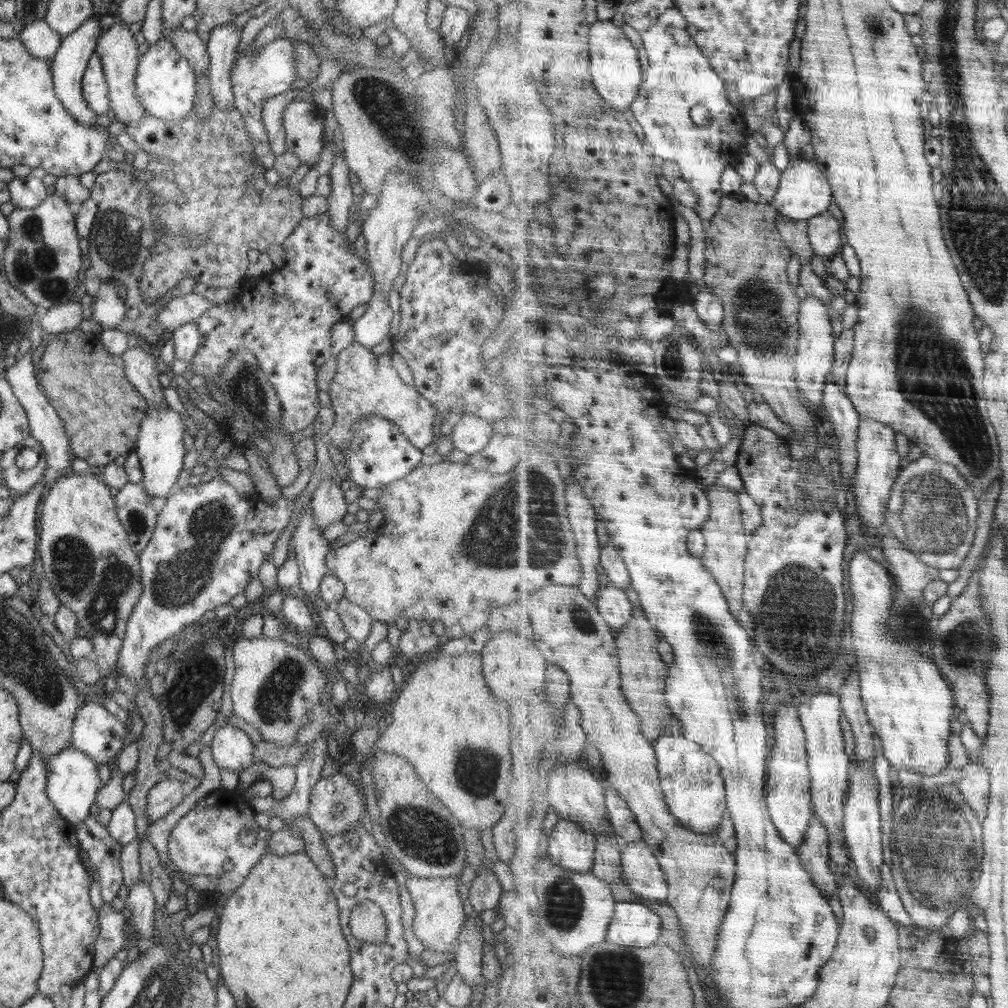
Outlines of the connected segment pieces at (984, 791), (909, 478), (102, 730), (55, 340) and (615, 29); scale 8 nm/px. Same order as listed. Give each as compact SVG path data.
M969 762L961 768L963 779L958 783L971 808L981 821L989 815L991 802L991 774L984 763Z
M924 454L923 458L909 462L896 482L888 504L887 514L885 514L887 531L894 532L906 544L906 548L910 552L920 556L928 564L936 566L935 568L941 571L960 569L964 567L964 562L970 556L972 546L976 542L978 520L980 520L978 501L971 484L966 481L966 478L954 464Z
M83 701L72 726L72 746L98 764L109 763L132 739L130 731L100 703Z
M79 329L45 334L47 343L40 363L36 364L35 376L40 378L40 386L48 402L56 409L62 422L75 457L90 465L89 472L100 477L105 467L124 452L134 452L139 436L140 423L148 411L146 399L128 382L120 356L114 356L104 348L94 333Z
M598 21L591 26L592 80L596 90L613 109L630 111L634 102L637 102L645 76L638 50L622 27L616 26L614 22Z

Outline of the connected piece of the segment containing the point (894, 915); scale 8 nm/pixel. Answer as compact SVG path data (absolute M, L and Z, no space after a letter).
M885 865L882 869L882 874L884 876L884 883L880 885L880 893L878 893L878 896L873 895L879 907L888 913L894 921L901 923L910 929L919 927L917 921L906 909L903 897L895 882L893 867Z

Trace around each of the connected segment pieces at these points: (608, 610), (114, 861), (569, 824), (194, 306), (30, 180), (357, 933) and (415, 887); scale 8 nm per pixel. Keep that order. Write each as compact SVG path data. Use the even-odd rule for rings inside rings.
M612 583L603 586L596 598L596 604L608 624L618 631L628 626L636 614L636 607L630 602L625 590Z
M92 816L72 826L80 848L86 850L91 864L98 872L103 902L112 903L123 883L124 870L120 864L123 845L116 842L108 829Z
M552 819L546 846L552 860L566 870L590 872L595 867L597 837L572 820Z
M196 293L178 295L168 302L162 302L162 309L156 313L156 322L164 331L173 333L184 324L197 321L212 307L212 301L208 301L204 295Z
M31 174L26 177L14 177L8 183L10 200L17 208L36 209L46 197L49 197L46 187L42 179Z
M362 900L356 904L351 912L349 924L351 934L363 942L383 944L387 940L387 919L375 902Z
M408 873L408 880L404 890L410 893L414 904L414 936L429 949L438 955L452 954L457 947L457 939L465 924L463 901L458 894L458 885L455 877L420 878Z

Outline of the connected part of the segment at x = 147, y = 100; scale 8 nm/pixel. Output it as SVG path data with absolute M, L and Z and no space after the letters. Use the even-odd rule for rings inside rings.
M167 36L150 45L147 52L139 58L135 78L136 97L144 112L150 116L169 122L180 122L182 118L188 118L196 99L196 86L194 69Z

